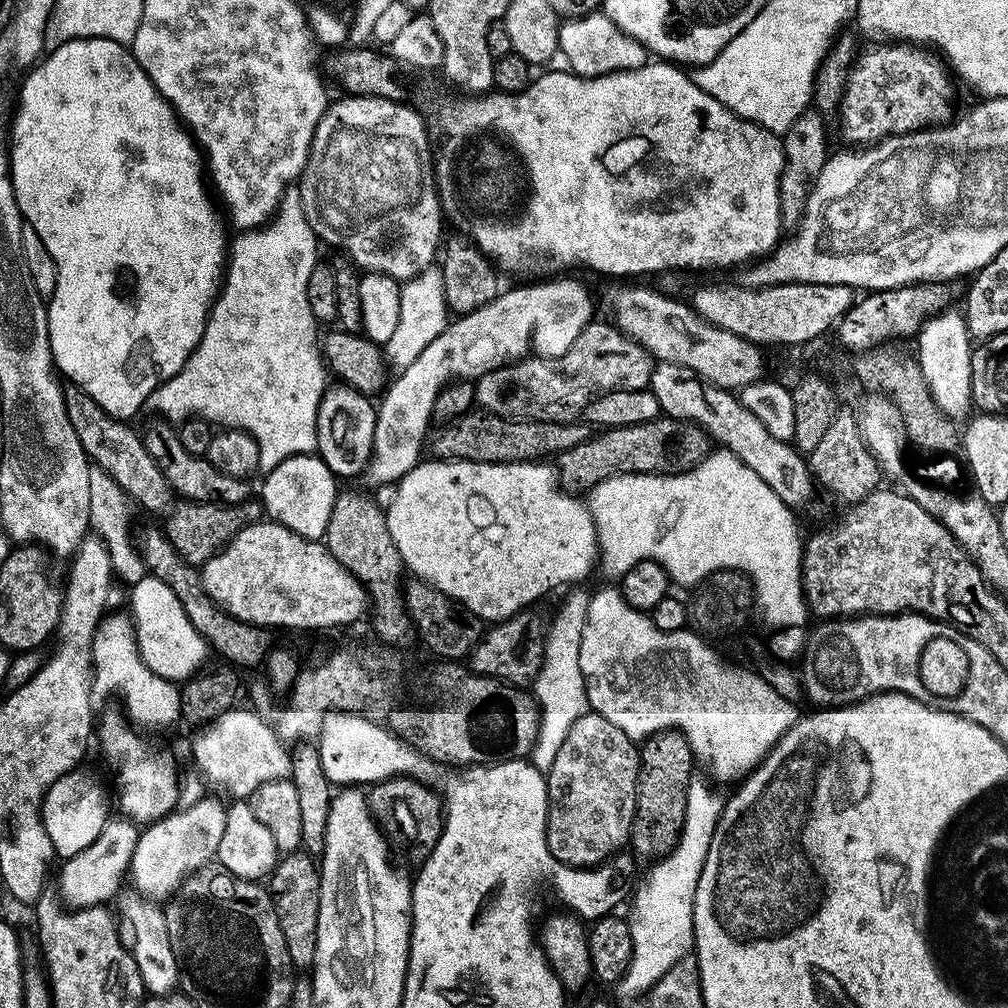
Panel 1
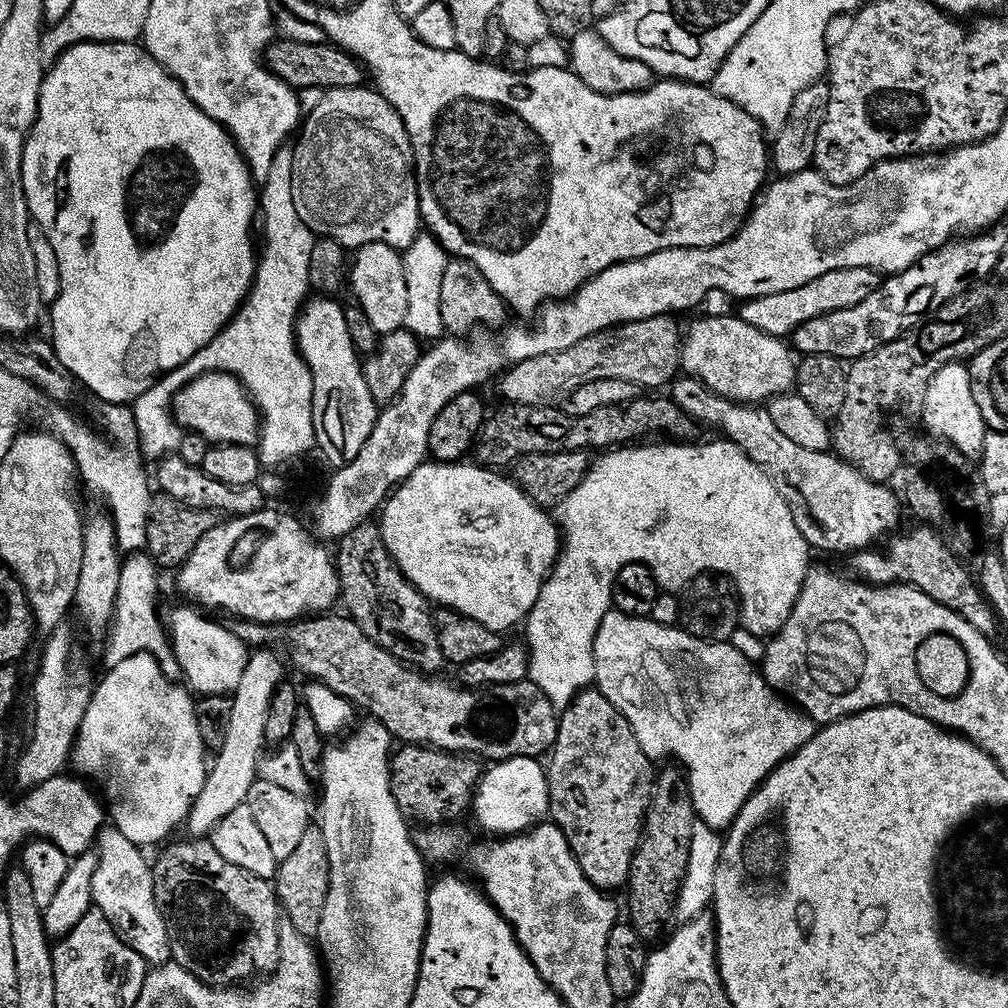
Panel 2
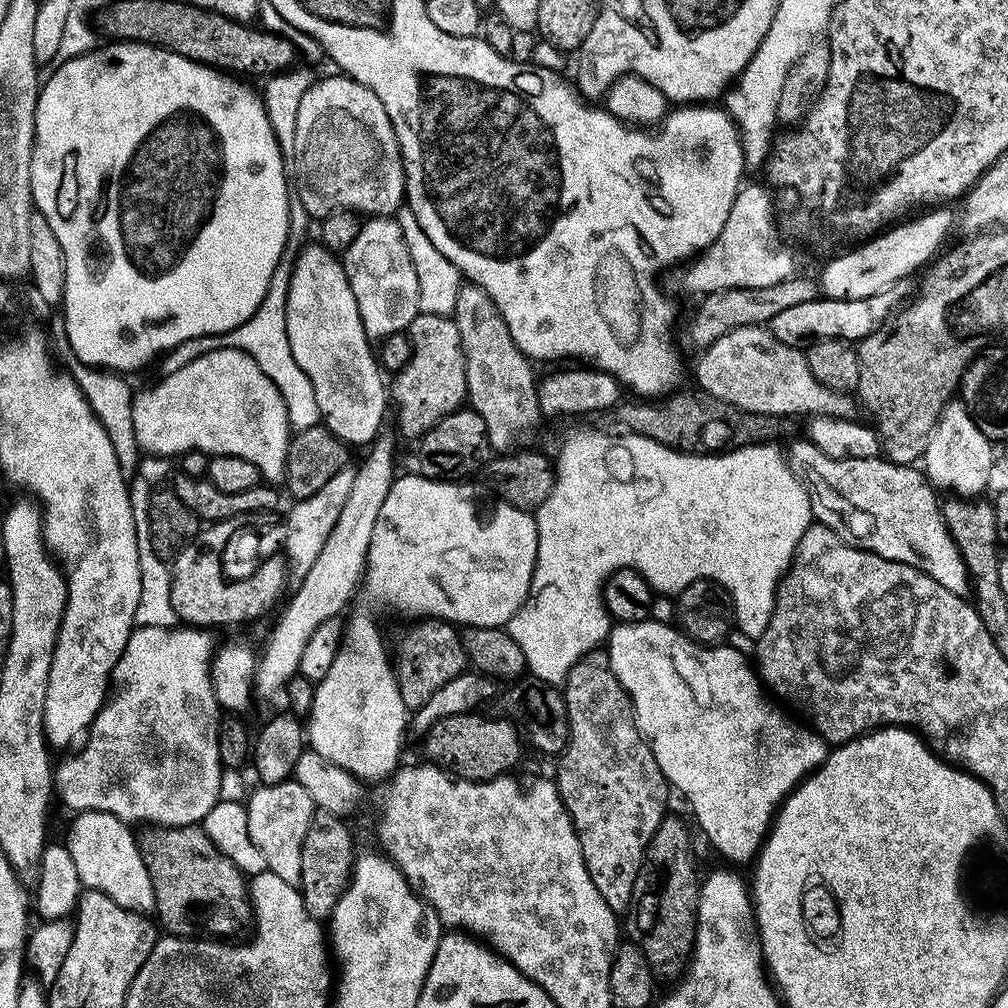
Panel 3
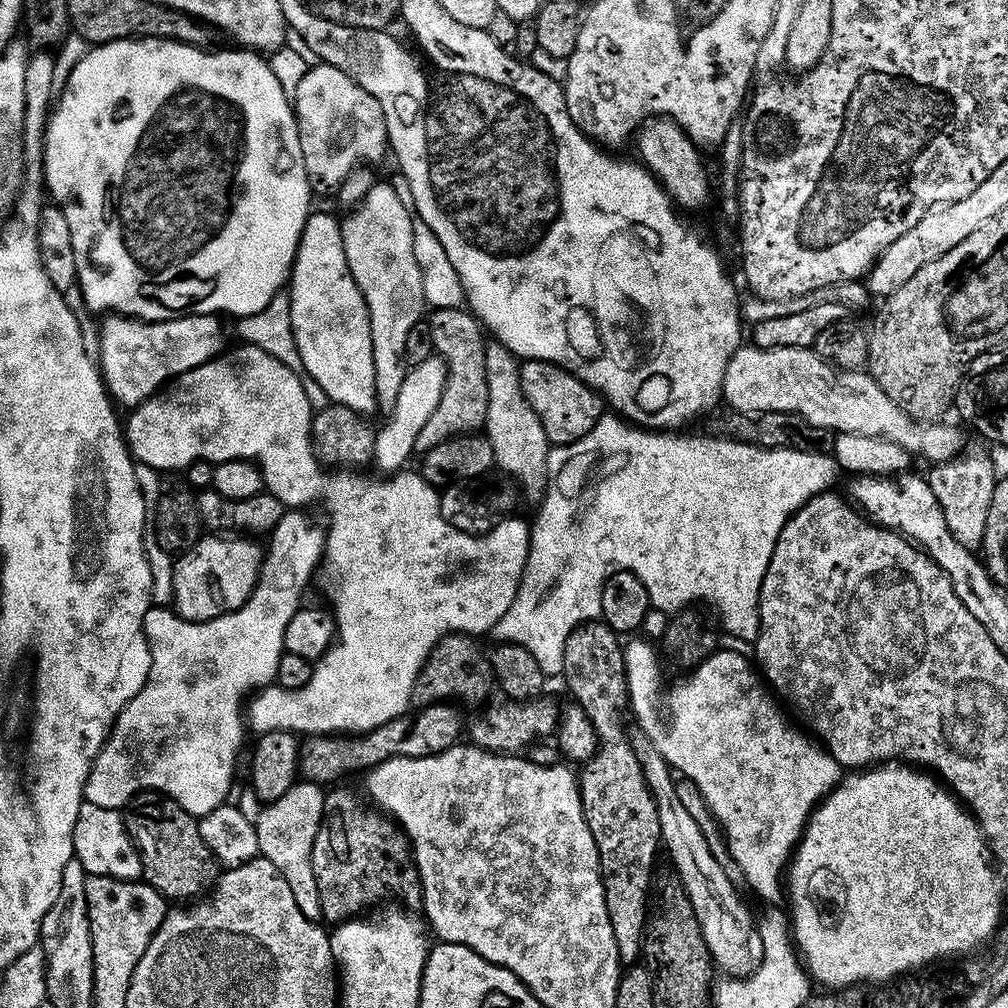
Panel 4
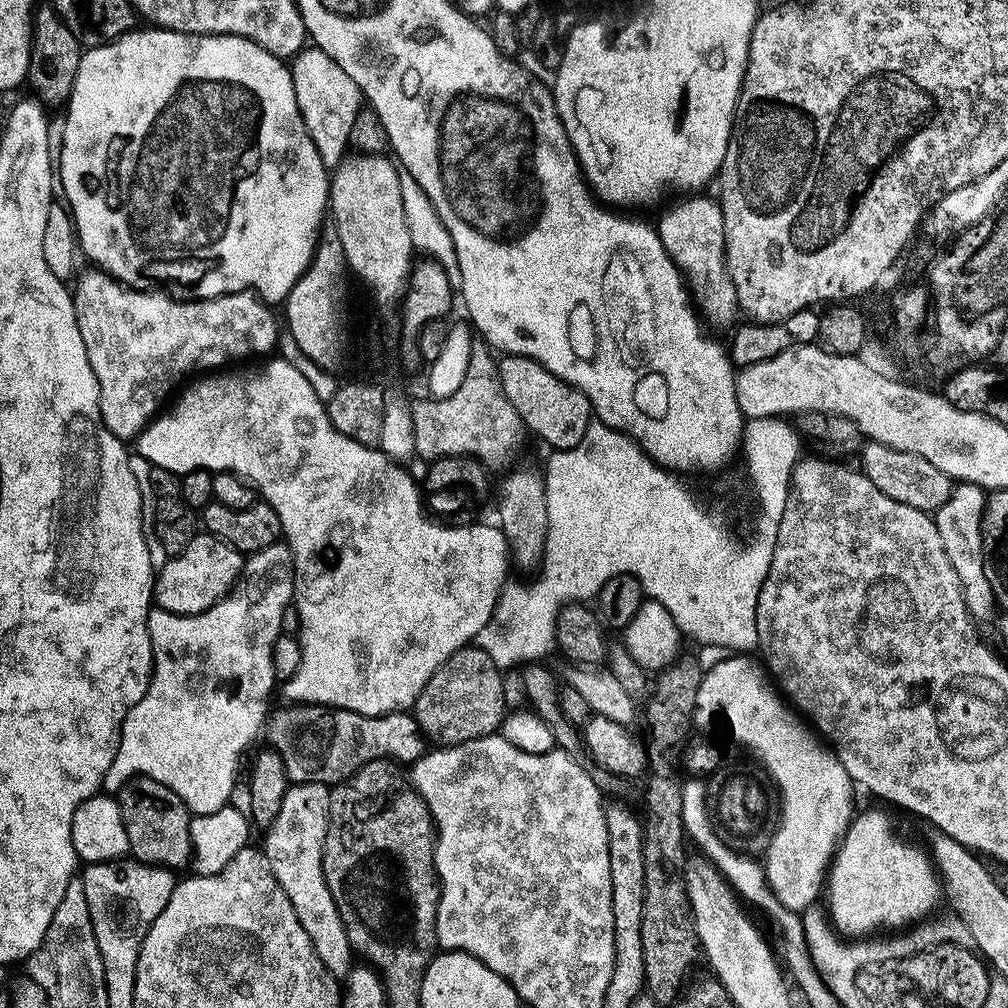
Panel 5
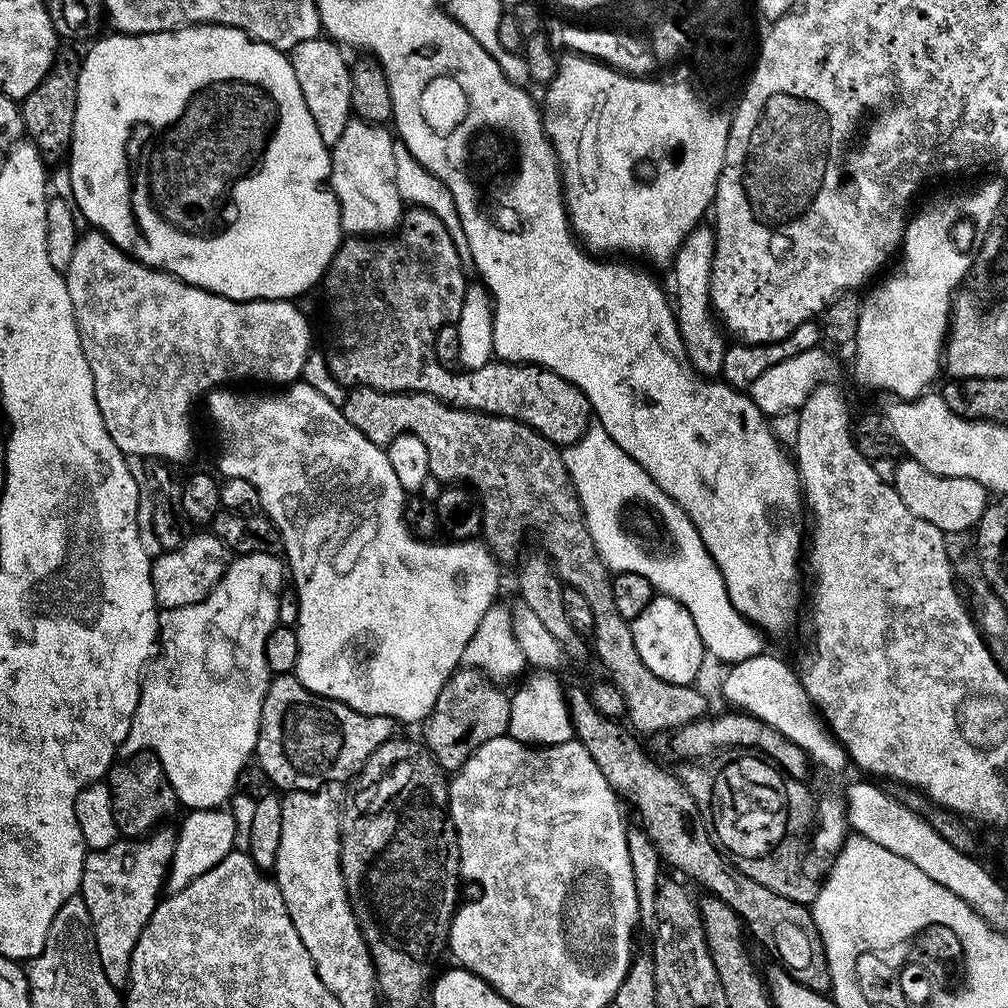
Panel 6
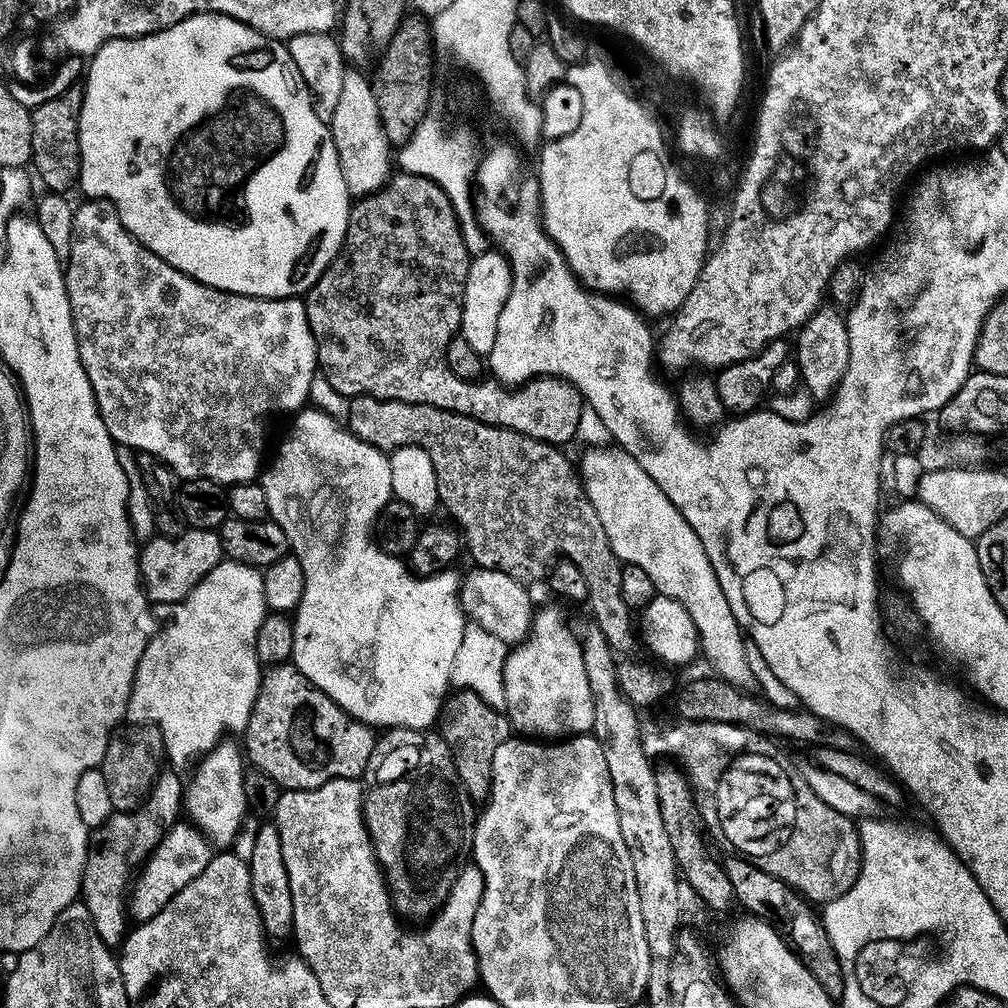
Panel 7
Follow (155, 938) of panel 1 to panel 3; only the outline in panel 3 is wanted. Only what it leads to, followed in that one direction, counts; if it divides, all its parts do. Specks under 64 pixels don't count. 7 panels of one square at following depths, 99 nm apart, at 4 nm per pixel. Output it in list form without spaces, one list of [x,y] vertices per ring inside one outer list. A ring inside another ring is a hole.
[[[98,810],[77,812],[71,818],[66,846],[70,850],[70,858],[74,858],[81,885],[114,898],[118,906],[129,908],[132,912],[151,913],[156,906],[156,895],[133,829],[114,814]]]

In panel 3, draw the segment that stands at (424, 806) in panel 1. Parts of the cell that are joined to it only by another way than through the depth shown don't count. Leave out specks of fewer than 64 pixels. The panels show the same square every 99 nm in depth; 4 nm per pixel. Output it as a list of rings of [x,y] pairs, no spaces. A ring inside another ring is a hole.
[[[479,713],[452,715],[439,720],[424,734],[424,752],[429,761],[451,768],[459,778],[488,781],[513,771],[524,747],[519,729],[506,718],[482,718]]]

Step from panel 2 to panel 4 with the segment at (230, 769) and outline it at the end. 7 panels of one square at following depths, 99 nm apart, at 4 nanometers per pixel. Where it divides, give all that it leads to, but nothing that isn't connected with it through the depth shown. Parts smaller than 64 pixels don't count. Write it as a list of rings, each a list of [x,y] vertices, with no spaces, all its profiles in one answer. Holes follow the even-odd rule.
[[[433,358],[423,365],[422,372],[425,372],[432,380],[415,380],[412,374],[405,375],[402,382],[402,390],[398,390],[398,402],[387,413],[388,421],[379,425],[376,433],[376,441],[372,450],[372,460],[381,468],[381,473],[392,474],[403,469],[408,460],[408,455],[416,452],[416,439],[419,431],[438,410],[440,399],[444,393],[445,381],[448,379],[448,368],[444,360]]]

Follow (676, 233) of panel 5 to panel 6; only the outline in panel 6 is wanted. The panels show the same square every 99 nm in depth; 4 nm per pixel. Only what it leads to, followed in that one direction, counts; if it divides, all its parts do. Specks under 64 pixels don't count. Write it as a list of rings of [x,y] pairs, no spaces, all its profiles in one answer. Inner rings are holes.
[[[698,226],[684,239],[670,265],[672,280],[676,283],[674,311],[679,334],[687,352],[688,361],[698,376],[705,379],[719,377],[728,347],[727,339],[717,324],[710,300],[710,274],[716,249],[716,233],[711,227]]]

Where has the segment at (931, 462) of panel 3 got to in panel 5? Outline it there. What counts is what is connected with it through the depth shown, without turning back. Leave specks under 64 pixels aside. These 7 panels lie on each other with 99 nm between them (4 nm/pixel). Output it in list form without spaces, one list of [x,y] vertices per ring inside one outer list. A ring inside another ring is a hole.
[[[957,483],[947,499],[935,511],[934,519],[938,532],[946,544],[952,559],[955,573],[959,576],[960,586],[964,592],[968,612],[973,621],[982,624],[988,621],[996,611],[996,596],[993,587],[986,578],[984,568],[984,543],[981,538],[981,522],[984,518],[984,506],[987,500],[985,489],[976,484]]]

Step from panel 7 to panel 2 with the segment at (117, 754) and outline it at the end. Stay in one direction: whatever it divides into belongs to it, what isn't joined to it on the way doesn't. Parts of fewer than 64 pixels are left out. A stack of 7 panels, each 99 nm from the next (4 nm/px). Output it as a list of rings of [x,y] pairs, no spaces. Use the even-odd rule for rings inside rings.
[[[183,839],[177,844],[169,843],[169,848],[151,865],[156,905],[171,921],[168,924],[171,959],[194,973],[202,983],[213,986],[240,986],[257,974],[272,973],[280,957],[282,923],[282,909],[273,881],[258,878],[250,874],[250,870],[234,866],[234,862],[226,862],[226,858],[214,850],[211,839]]]

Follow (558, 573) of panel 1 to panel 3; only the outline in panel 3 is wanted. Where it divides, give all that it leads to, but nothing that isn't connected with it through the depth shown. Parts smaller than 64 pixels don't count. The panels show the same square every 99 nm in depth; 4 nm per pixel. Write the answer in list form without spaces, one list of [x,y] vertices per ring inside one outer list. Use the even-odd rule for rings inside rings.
[[[421,474],[414,476],[397,475],[392,481],[392,489],[386,494],[382,502],[382,510],[378,510],[378,522],[374,522],[374,534],[370,538],[370,550],[368,551],[368,566],[364,569],[362,577],[362,592],[368,595],[372,604],[380,608],[393,608],[396,612],[405,612],[408,618],[435,618],[446,620],[457,626],[477,628],[502,628],[508,623],[508,619],[515,614],[526,602],[532,575],[536,569],[536,555],[538,554],[538,530],[536,518],[531,512],[523,512],[512,505],[497,503],[489,520],[480,520],[476,513],[476,504],[472,501],[472,492],[464,482],[449,482],[446,480],[431,480]]]

